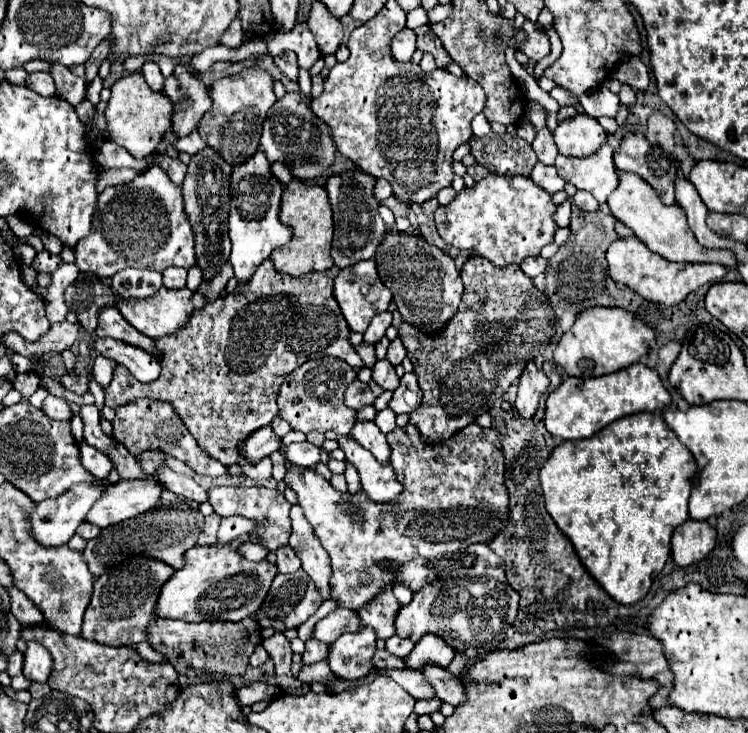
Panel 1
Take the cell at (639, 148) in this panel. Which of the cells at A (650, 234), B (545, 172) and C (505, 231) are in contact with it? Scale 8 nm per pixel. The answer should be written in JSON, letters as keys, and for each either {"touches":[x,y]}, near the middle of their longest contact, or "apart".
{"A":{"touches":[647,183]},"B":"apart","C":"apart"}

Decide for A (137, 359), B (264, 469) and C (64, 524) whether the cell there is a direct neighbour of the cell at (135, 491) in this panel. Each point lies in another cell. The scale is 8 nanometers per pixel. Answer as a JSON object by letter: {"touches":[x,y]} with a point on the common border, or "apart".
{"A":"apart","B":"apart","C":{"touches":[93,503]}}

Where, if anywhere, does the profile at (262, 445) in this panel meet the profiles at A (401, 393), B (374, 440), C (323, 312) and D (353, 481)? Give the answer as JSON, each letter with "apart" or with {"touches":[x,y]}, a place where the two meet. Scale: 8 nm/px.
{"A":"apart","B":"apart","C":{"touches":[248,435]},"D":"apart"}

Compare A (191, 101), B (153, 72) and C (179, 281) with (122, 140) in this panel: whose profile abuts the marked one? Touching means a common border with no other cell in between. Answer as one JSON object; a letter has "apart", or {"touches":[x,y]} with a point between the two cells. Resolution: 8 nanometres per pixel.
{"A":{"touches":[171,105]},"B":{"touches":[147,83]},"C":"apart"}

